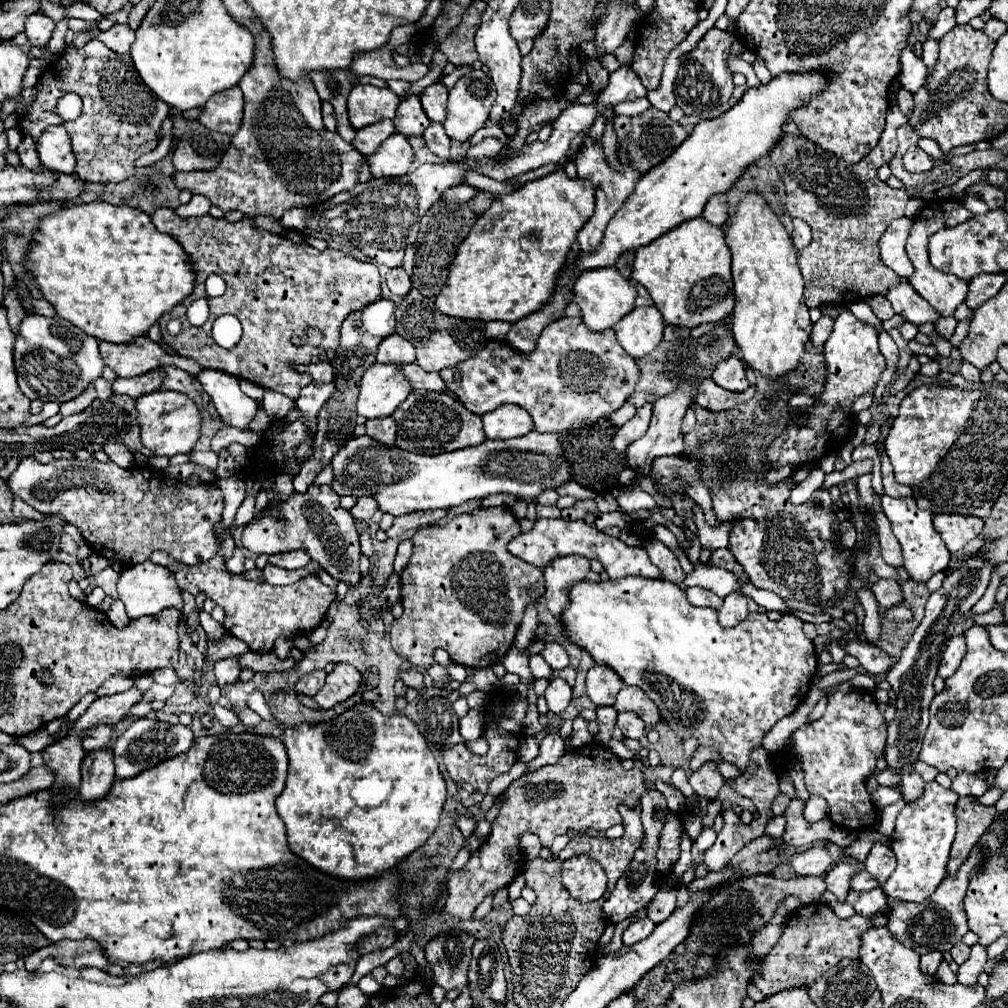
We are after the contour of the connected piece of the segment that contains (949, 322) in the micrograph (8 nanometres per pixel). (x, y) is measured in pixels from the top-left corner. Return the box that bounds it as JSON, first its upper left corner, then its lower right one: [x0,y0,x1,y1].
[934,316,958,339]

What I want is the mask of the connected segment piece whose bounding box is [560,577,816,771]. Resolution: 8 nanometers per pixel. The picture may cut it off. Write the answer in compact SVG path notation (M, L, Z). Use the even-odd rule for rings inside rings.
M644 577L598 583L578 581L570 587L568 597L570 603L560 617L564 637L588 651L594 663L616 671L626 685L640 687L656 703L662 719L680 739L696 737L700 745L716 747L724 761L734 763L742 771L748 765L750 751L762 745L764 735L774 723L790 715L810 689L810 677L816 671L816 653L812 641L802 633L802 621L794 615L772 621L766 613L750 613L740 625L724 629L714 609L690 605L678 585L670 585L666 579Z

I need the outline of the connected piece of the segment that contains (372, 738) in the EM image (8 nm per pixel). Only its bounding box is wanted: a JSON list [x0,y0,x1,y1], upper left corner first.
[276,705,446,881]

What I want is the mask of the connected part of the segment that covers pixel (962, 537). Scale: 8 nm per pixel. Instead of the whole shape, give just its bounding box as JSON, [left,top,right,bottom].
[934,513,984,553]

